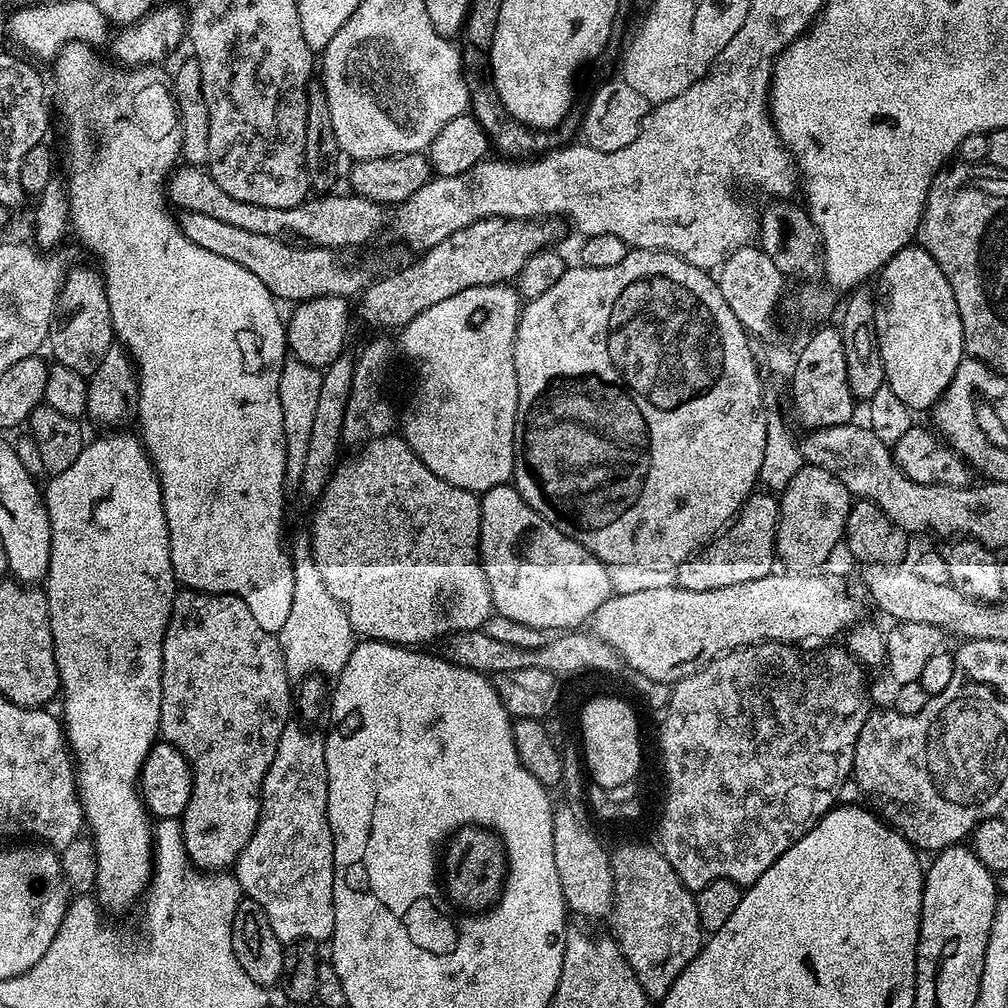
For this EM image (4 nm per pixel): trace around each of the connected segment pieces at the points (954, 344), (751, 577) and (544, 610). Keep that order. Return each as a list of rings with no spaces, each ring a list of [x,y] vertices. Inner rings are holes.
[[[909,246],[898,250],[898,254],[894,254],[894,258],[890,258],[890,262],[886,262],[884,267],[878,273],[878,281],[880,280],[880,292],[878,288],[878,299],[876,300],[876,337],[878,338],[878,346],[882,354],[882,366],[884,367],[884,379],[886,386],[890,390],[894,390],[894,394],[898,394],[898,398],[903,401],[907,408],[913,410],[931,409],[932,405],[939,400],[940,395],[946,390],[946,386],[950,386],[950,382],[954,378],[954,374],[958,370],[958,366],[966,358],[964,351],[964,335],[962,334],[962,318],[958,314],[958,302],[954,298],[954,290],[948,281],[948,275],[942,270],[942,266],[938,266],[938,262],[924,248],[919,246]]]
[[[753,494],[748,497],[744,507],[740,509],[735,520],[725,527],[711,542],[704,545],[699,552],[675,565],[675,583],[686,590],[722,590],[722,586],[738,586],[742,582],[754,582],[758,578],[773,575],[772,563],[777,563],[776,527],[780,521],[780,502],[775,495],[759,496]]]
[[[511,483],[499,484],[483,493],[480,501],[480,565],[484,567],[486,582],[490,586],[493,609],[514,622],[545,630],[572,630],[592,616],[613,595],[612,583],[604,561],[592,555],[574,538],[558,530],[546,518],[536,513],[521,498],[520,491]]]

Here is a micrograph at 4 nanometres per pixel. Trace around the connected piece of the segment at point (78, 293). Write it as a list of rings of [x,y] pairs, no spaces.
[[[86,268],[67,269],[60,282],[60,292],[56,295],[56,308],[52,312],[52,327],[48,330],[47,338],[47,343],[50,348],[52,344],[52,352],[56,355],[55,363],[85,378],[98,370],[106,350],[114,347],[108,291],[104,289],[103,279],[93,272]]]

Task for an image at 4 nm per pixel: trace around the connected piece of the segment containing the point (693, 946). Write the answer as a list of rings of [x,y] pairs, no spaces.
[[[620,844],[610,852],[612,861],[612,894],[614,897],[614,917],[621,952],[628,965],[640,979],[640,985],[649,1001],[659,1002],[670,990],[670,986],[682,974],[692,959],[700,953],[706,933],[700,926],[698,906],[693,889],[680,882],[674,866],[660,851],[659,847],[648,844]]]

